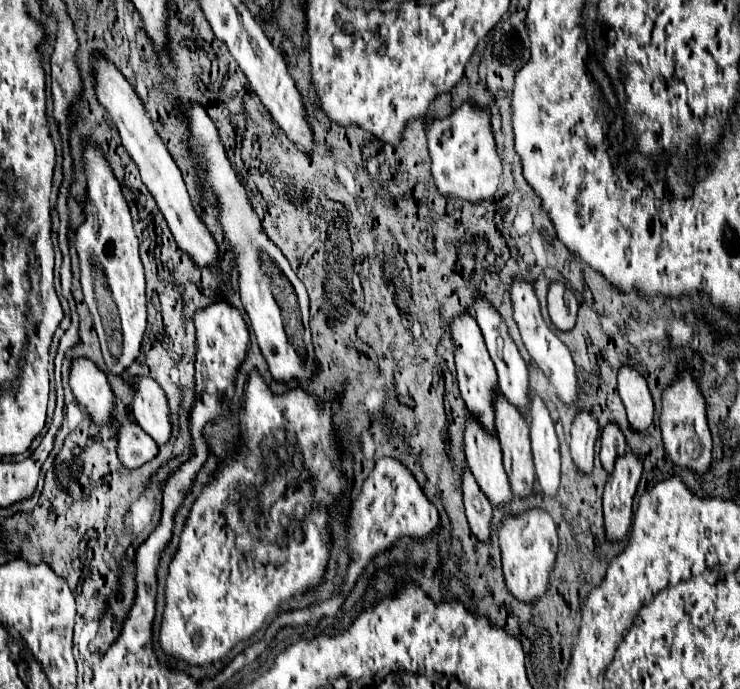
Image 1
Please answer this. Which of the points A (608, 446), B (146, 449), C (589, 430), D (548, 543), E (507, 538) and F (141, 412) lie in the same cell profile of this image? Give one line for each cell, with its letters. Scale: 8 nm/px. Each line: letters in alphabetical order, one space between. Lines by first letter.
A
B
C
D E
F

